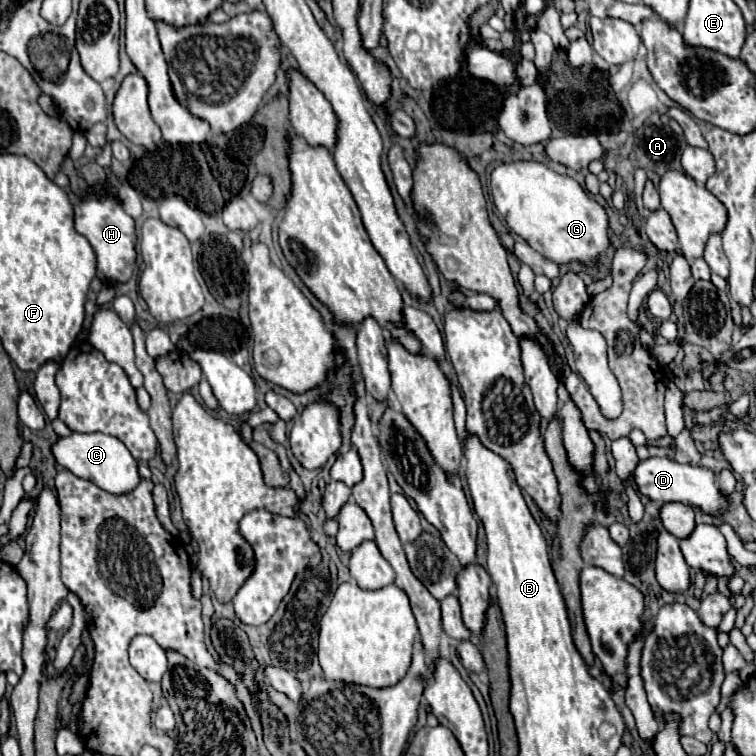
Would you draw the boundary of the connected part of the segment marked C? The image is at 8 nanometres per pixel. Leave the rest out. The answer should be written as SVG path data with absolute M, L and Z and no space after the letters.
M72 433L66 439L58 437L58 441L52 443L52 455L60 467L72 471L76 477L96 483L100 489L108 493L128 493L140 483L136 459L130 455L126 445L112 435Z

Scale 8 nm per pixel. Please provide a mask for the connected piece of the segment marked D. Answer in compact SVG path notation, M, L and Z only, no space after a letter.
M648 457L648 459L636 463L636 469L632 471L632 479L634 479L634 485L640 495L644 495L650 501L656 501L660 505L678 501L688 507L702 509L704 513L714 513L714 515L720 515L726 509L726 497L718 491L714 473L704 467L682 465L682 463L678 463L674 459L666 459L666 457Z

